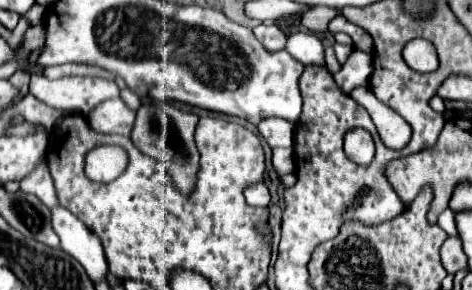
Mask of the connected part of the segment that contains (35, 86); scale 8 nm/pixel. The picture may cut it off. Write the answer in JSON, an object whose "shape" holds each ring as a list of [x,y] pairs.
{"shape":[[[32,70],[30,94],[50,108],[86,116],[96,104],[100,104],[100,100],[114,98],[120,94],[120,90],[106,78],[64,76],[58,80],[48,80],[40,76],[38,70]]]}

